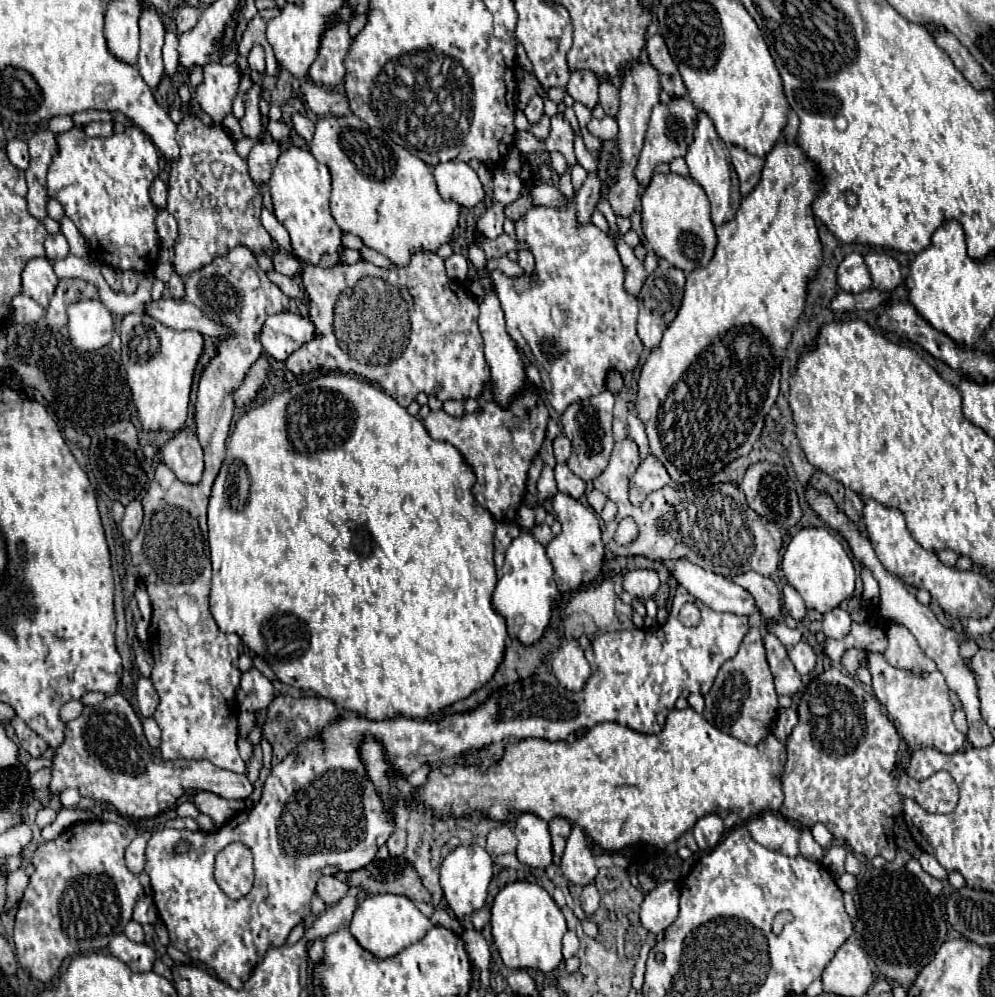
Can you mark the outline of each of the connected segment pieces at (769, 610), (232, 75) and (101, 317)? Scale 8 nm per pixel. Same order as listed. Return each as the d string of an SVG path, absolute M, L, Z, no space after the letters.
M755 571L749 573L741 573L733 577L733 583L737 583L739 587L743 587L745 591L749 591L755 599L755 607L759 607L759 613L767 619L767 621L783 621L783 613L781 613L781 595L777 585L769 579L763 577Z
M207 63L203 83L195 89L195 101L215 121L221 123L231 113L231 101L239 91L241 71L237 65Z
M97 299L73 303L67 309L69 337L79 351L95 351L111 343L113 315Z

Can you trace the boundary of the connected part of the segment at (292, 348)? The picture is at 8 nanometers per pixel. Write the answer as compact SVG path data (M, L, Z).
M291 311L269 315L259 333L265 355L281 363L311 339L315 339L315 325L311 319Z

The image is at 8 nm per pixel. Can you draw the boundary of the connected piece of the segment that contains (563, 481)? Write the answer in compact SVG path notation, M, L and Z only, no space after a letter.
M565 463L555 465L555 481L557 481L559 491L571 495L573 499L579 499L585 491L585 481L579 479Z

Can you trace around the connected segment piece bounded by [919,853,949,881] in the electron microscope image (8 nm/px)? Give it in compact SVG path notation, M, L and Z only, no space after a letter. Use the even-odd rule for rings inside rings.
M923 853L921 857L919 857L919 863L921 863L921 867L923 867L923 871L925 873L929 873L931 877L935 877L935 879L941 879L941 881L947 881L947 871L945 871L945 867L941 867L939 863L937 863L937 859L933 857L933 855L929 855L929 853Z

